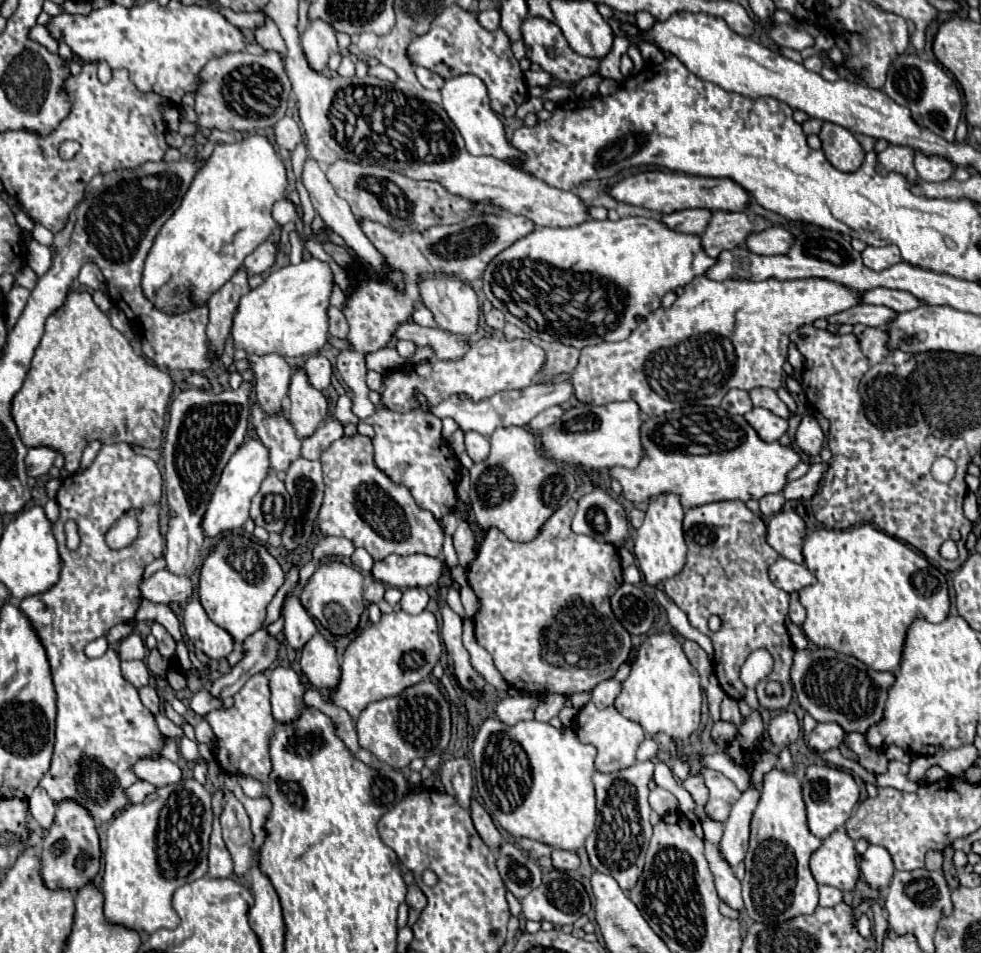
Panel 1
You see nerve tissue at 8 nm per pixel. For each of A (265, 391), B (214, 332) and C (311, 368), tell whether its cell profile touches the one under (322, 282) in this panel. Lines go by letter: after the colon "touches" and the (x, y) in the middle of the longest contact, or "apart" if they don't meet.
A: touches (270, 353)
B: touches (234, 312)
C: touches (312, 354)

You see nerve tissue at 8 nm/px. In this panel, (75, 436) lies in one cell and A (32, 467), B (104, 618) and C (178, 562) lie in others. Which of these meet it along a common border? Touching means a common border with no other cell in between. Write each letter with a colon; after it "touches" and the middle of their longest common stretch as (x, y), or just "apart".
A: touches (43, 446)
B: touches (118, 442)
C: touches (165, 422)

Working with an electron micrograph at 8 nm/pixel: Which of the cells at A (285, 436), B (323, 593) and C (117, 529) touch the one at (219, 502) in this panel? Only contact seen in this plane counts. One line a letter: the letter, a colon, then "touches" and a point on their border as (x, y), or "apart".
A: touches (267, 451)
B: apart
C: apart

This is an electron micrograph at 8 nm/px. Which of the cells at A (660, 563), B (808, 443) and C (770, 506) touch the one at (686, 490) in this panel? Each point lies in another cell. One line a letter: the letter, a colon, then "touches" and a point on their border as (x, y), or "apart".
A: touches (669, 493)
B: touches (798, 450)
C: touches (769, 493)

